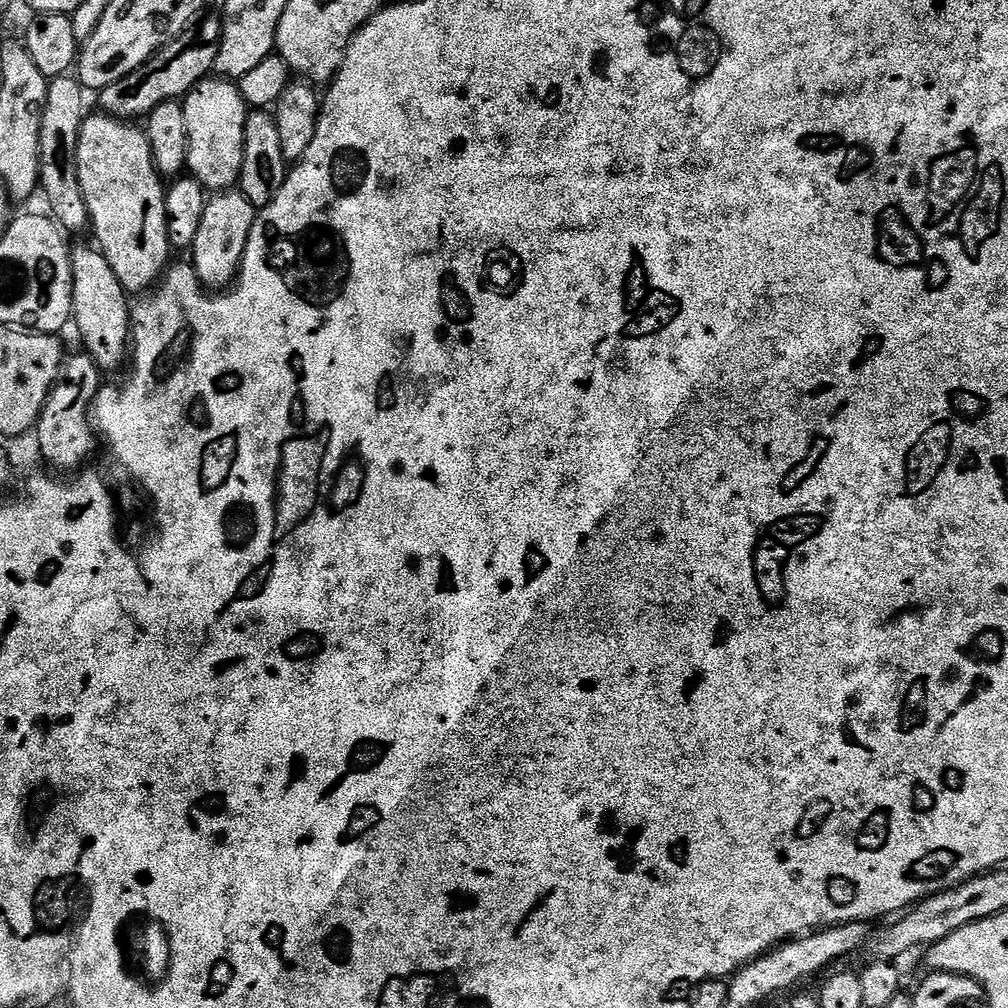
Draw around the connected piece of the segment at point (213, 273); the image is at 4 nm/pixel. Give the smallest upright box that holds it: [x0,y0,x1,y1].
[190,190,257,290]

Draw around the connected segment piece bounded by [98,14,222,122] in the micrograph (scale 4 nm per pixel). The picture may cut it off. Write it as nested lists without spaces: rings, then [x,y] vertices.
[[[219,15],[207,16],[195,26],[189,26],[181,36],[175,36],[166,46],[158,49],[145,64],[138,66],[138,70],[106,86],[98,96],[101,106],[104,107],[101,109],[118,120],[136,122],[139,121],[139,116],[140,119],[147,117],[148,113],[153,112],[162,102],[180,100],[200,81],[209,79],[210,73],[216,67],[222,42],[222,26]]]

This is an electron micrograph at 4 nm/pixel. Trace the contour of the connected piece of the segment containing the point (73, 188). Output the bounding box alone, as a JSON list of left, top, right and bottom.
[39,75,89,233]

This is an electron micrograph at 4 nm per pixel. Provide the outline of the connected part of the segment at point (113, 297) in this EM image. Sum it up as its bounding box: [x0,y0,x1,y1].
[71,247,132,370]

